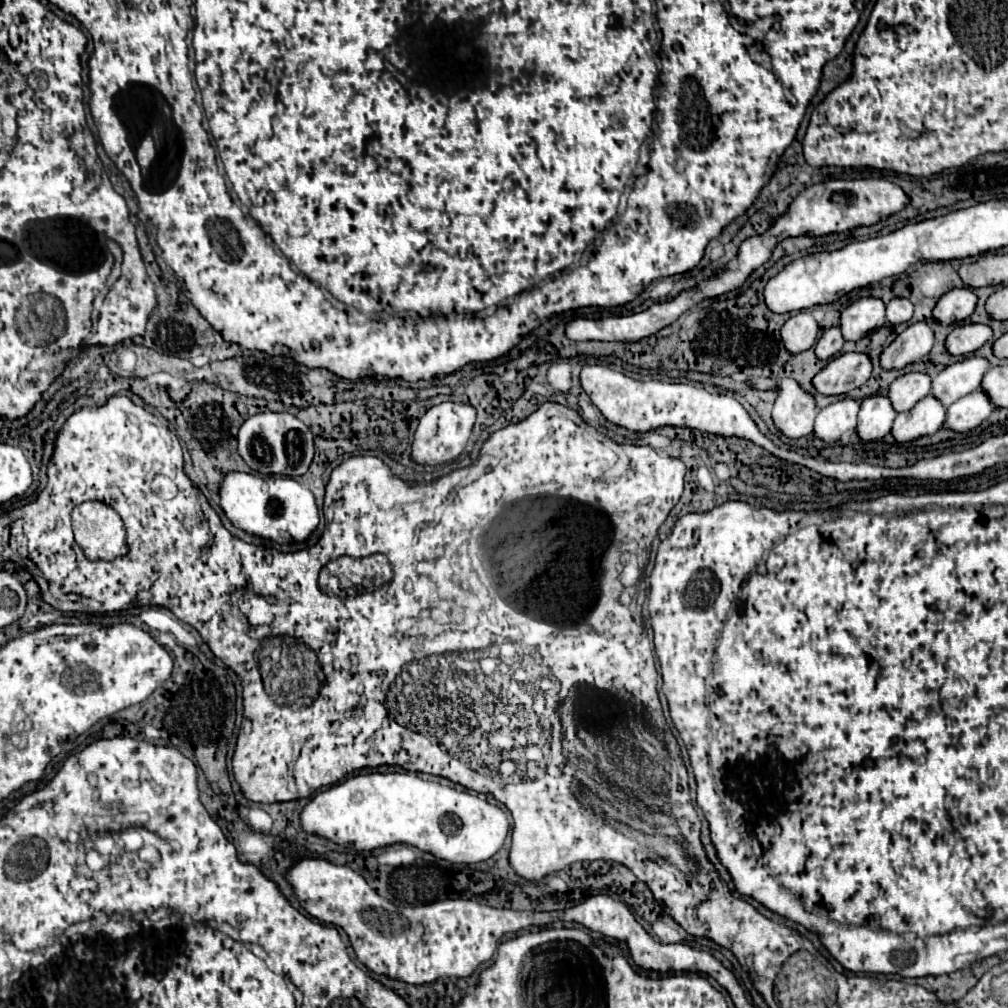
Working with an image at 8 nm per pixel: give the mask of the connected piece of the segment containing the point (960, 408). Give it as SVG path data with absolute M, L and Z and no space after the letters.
M974 390L970 396L964 396L962 400L954 402L948 408L948 418L946 418L946 428L954 432L968 432L982 424L994 410L992 400L984 390Z

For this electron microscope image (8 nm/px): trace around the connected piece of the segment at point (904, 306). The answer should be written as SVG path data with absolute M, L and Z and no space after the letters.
M892 298L886 306L886 318L890 324L908 322L914 314L914 304L908 298Z

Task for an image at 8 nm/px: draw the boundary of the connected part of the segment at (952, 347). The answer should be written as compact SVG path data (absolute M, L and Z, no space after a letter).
M958 324L946 338L946 350L954 356L976 352L992 338L992 328L986 324Z

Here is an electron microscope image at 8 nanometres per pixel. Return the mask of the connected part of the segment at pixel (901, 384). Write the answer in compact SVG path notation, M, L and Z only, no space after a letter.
M908 372L890 384L888 398L896 412L910 410L918 400L930 394L932 378L926 372Z

